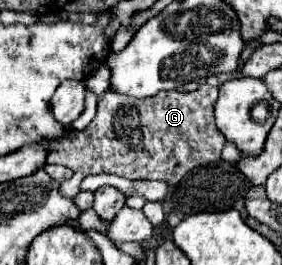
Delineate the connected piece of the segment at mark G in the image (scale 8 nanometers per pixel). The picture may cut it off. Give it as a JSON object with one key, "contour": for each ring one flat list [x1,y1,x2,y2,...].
{"contour":[[201,85,193,93,157,93,145,101,133,97,117,97,105,93,99,99,97,115,91,129,73,131,51,143,47,163,57,163,73,169,73,177,61,183,61,193,73,199,79,193,79,183,87,175,113,173,125,179,157,179,165,183,179,183,185,173,199,165,221,159,225,137,213,121,213,105,217,101,217,87]]}

